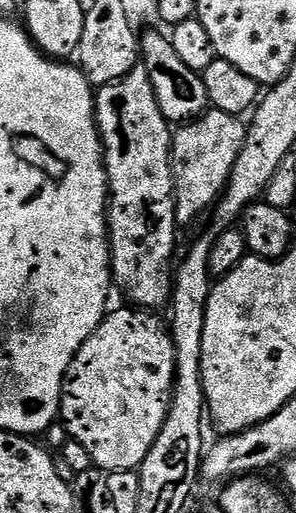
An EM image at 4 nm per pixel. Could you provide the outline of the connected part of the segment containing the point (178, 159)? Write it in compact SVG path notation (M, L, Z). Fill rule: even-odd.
M208 108L194 121L180 124L171 138L171 170L175 184L175 224L191 225L223 196L233 163L241 155L247 125L236 114Z

